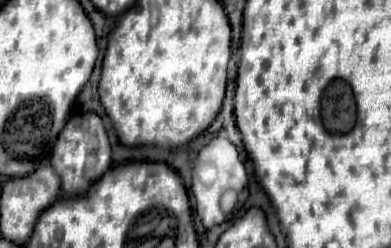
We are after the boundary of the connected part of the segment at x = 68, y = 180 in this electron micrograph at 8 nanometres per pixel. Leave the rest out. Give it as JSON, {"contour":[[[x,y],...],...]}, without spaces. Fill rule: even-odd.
{"contour":[[[94,112],[86,114],[76,114],[72,116],[62,134],[58,136],[50,164],[58,172],[62,180],[62,192],[68,196],[78,196],[84,194],[108,168],[110,168],[110,144],[108,144],[108,134],[104,130],[102,120]]]}

